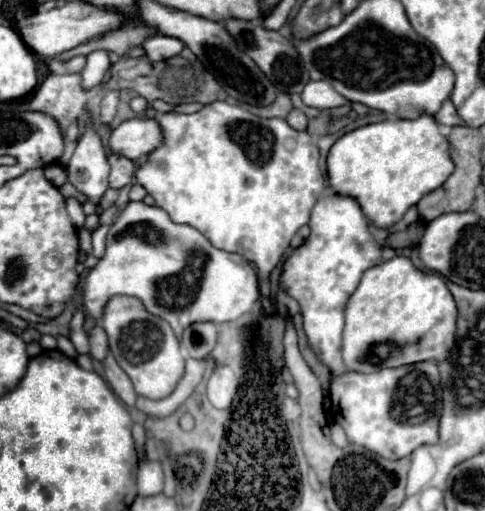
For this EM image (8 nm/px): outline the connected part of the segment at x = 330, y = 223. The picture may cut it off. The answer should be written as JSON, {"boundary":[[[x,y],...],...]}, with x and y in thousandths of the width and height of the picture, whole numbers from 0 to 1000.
{"boundary":[[[697,380],[664,384],[643,411],[635,442],[639,462],[586,513],[586,536],[577,548],[586,568],[619,591],[627,650],[647,689],[680,720],[680,728],[697,736],[713,728],[701,693],[713,587],[722,583],[726,568],[734,568],[751,528],[788,513],[788,493],[771,474],[759,450],[759,431],[730,387]]]}

